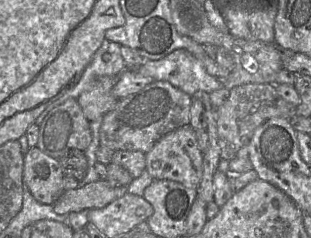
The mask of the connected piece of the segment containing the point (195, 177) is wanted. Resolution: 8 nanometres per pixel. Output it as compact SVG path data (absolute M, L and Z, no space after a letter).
M189 124L162 136L145 159L145 169L154 180L171 180L191 188L201 181L203 152Z

